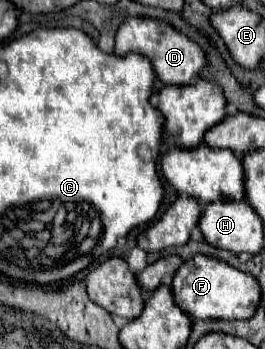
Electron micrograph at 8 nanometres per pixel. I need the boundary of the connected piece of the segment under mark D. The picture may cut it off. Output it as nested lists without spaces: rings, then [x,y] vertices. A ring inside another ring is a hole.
[[[132,17],[120,25],[116,33],[114,55],[124,57],[128,53],[140,53],[148,57],[156,79],[164,85],[188,85],[206,67],[206,55],[194,41],[178,33],[174,27],[156,19],[146,19],[146,17]]]

